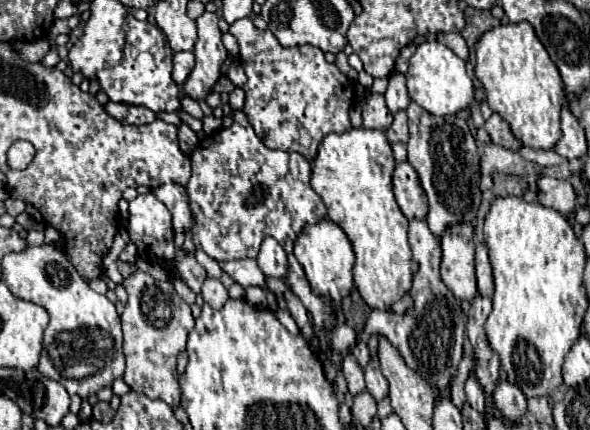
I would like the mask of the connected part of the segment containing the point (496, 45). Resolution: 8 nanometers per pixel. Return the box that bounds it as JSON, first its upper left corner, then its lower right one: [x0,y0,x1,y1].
[474,21,564,149]

